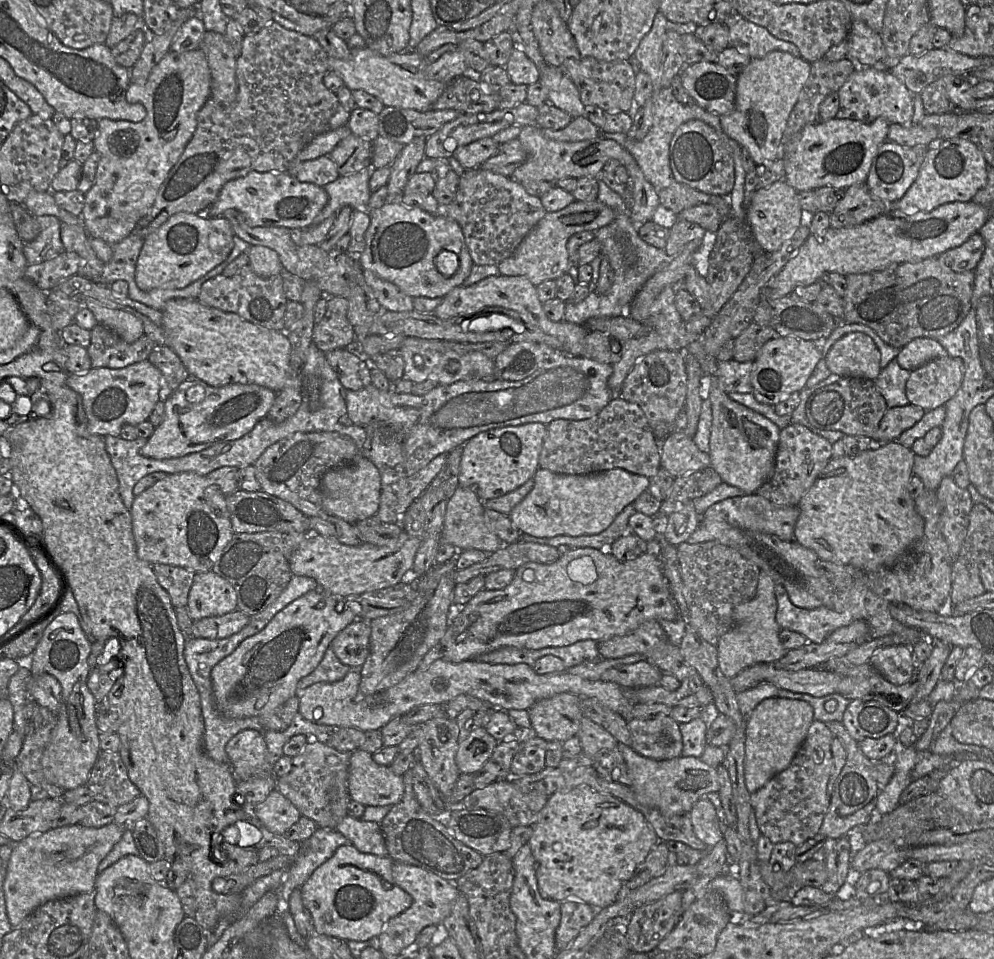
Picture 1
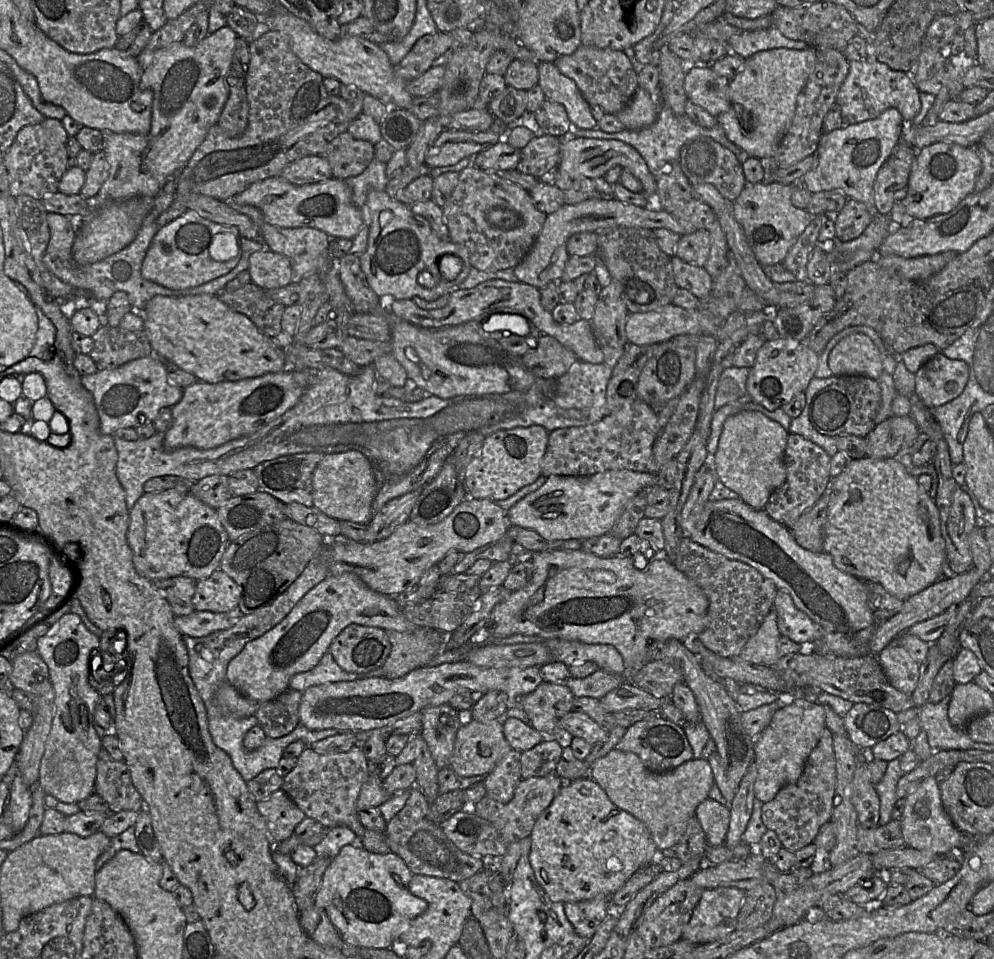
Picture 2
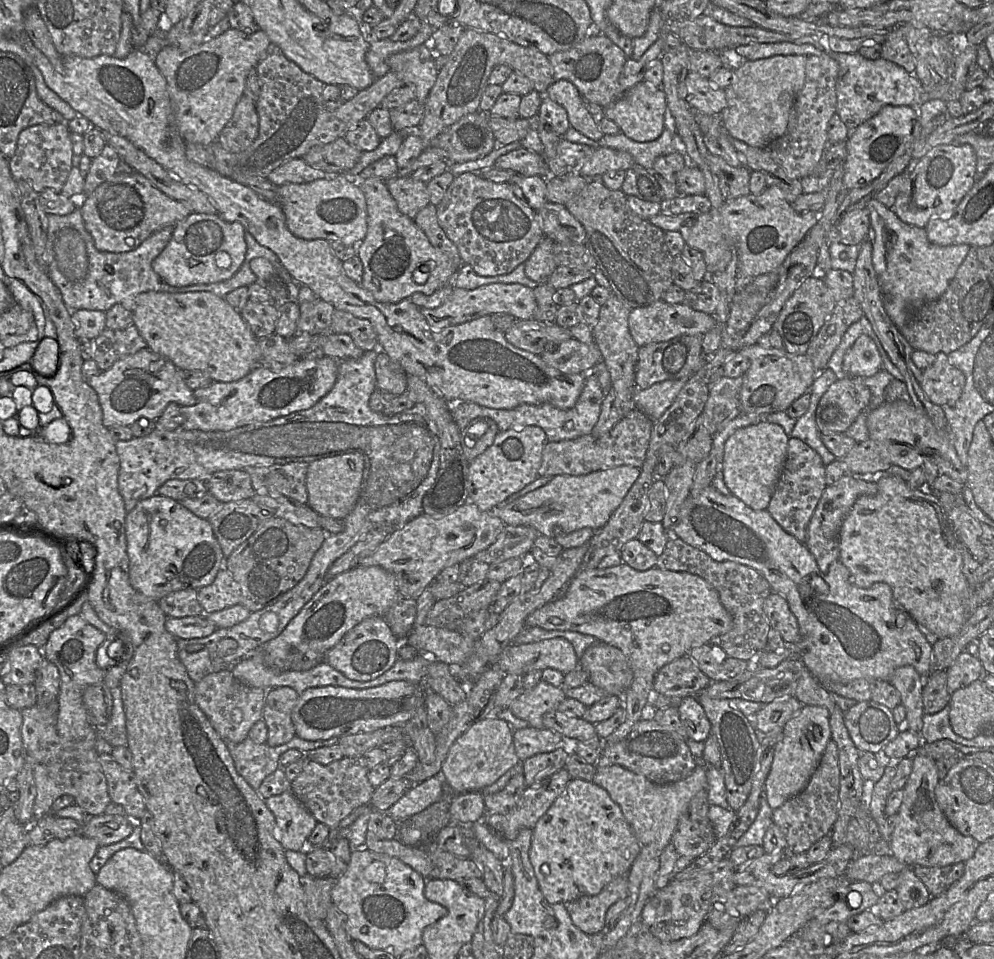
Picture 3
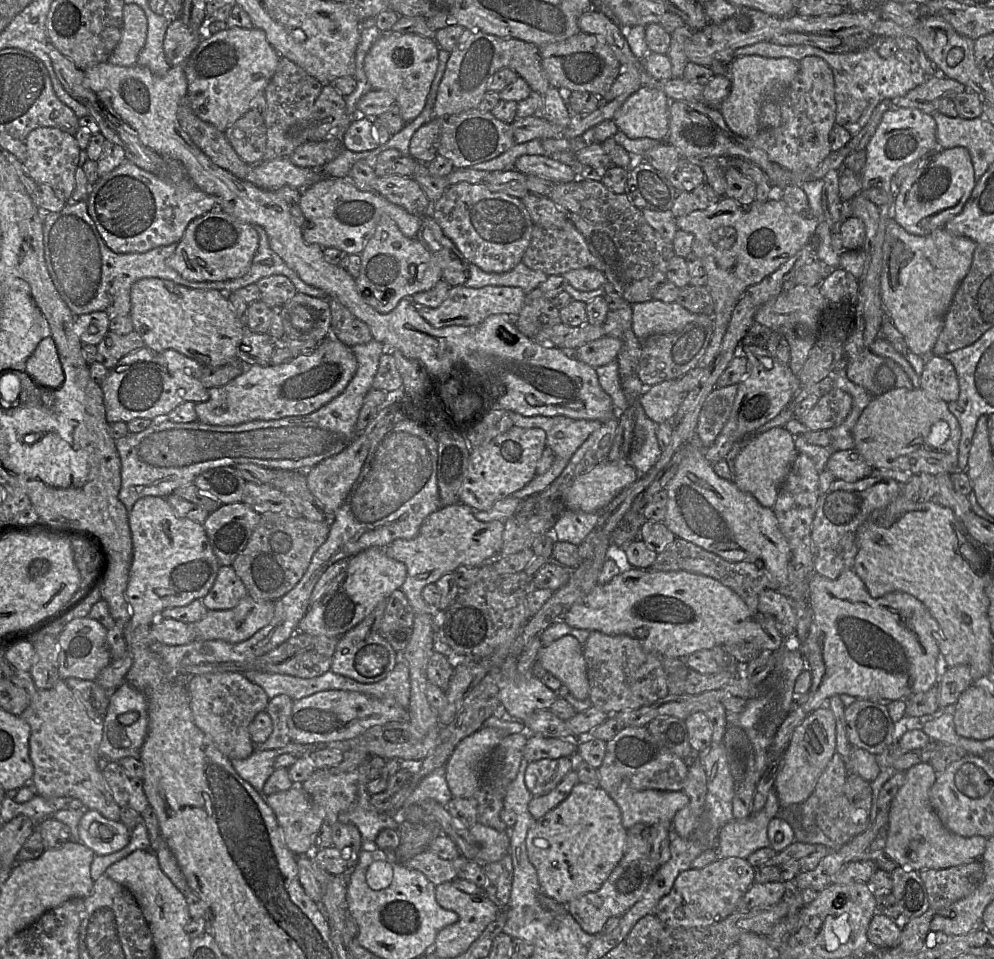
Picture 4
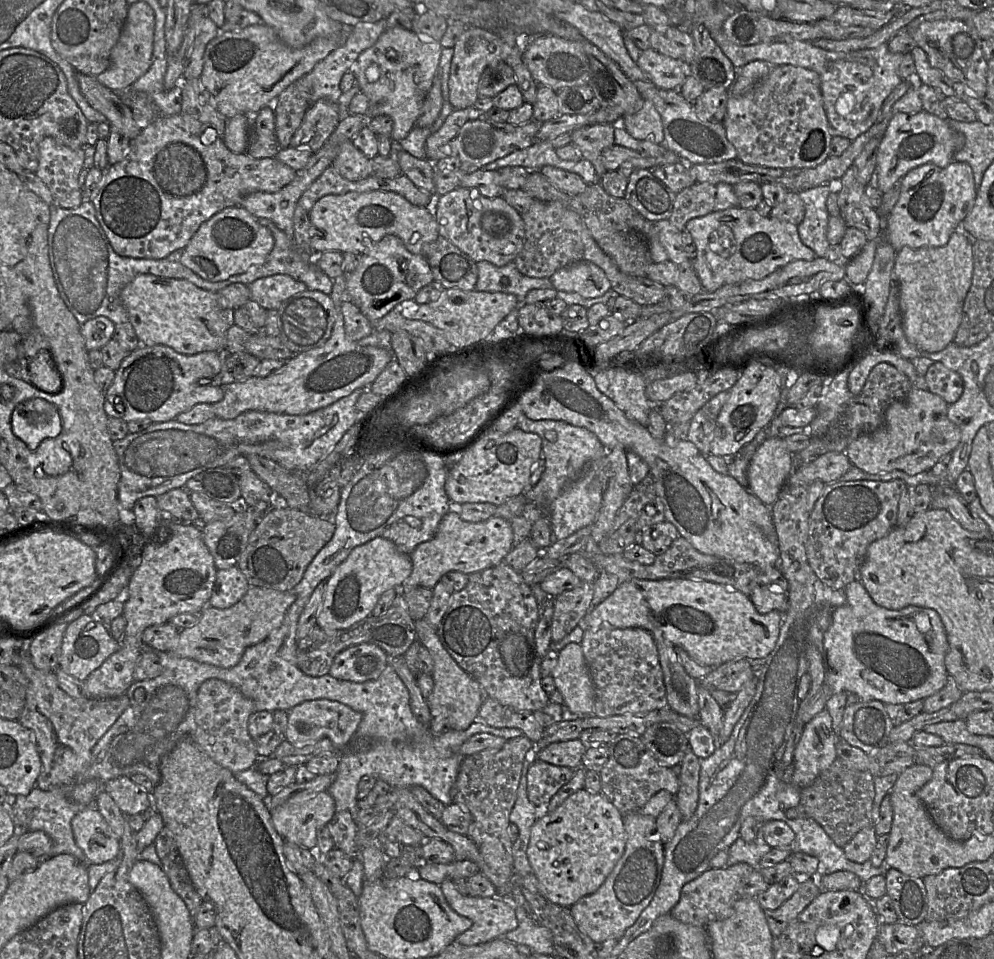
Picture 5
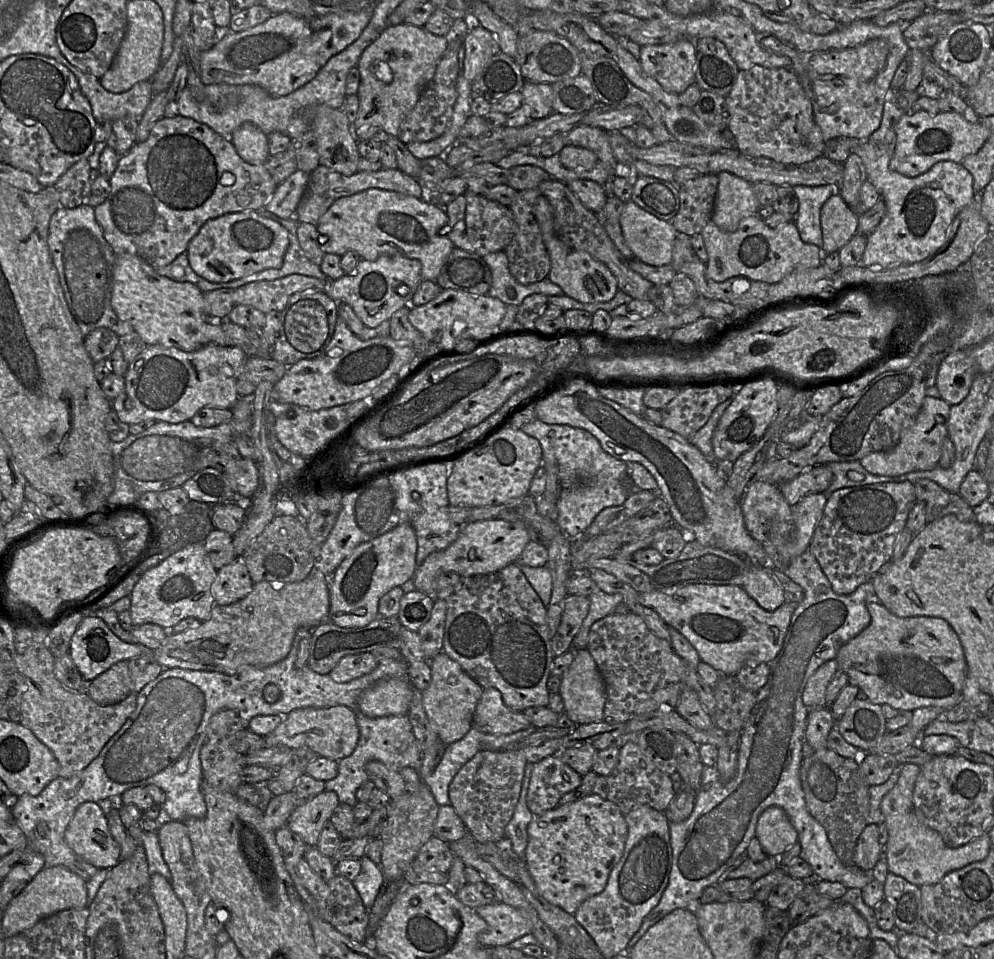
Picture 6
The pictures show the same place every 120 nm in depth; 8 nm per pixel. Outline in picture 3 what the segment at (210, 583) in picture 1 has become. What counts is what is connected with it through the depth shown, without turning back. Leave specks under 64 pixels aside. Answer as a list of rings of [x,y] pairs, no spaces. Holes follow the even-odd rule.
[[[224,567],[219,569],[211,584],[201,587],[197,591],[199,604],[207,615],[241,602],[240,585]]]

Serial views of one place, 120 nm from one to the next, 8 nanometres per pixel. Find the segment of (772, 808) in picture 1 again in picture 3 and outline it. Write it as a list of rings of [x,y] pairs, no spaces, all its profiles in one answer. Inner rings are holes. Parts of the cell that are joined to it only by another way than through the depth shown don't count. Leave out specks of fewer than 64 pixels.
[[[830,740],[807,787],[799,794],[788,799],[779,808],[773,810],[772,822],[784,834],[790,853],[806,853],[815,842],[830,834],[837,818],[839,788],[838,750],[835,742]]]

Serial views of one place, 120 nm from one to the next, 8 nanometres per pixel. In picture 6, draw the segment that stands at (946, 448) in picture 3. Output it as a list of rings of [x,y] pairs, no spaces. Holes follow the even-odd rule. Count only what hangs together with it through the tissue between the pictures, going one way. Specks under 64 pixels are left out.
[[[926,396],[918,414],[901,432],[898,443],[888,451],[872,452],[859,462],[869,473],[879,476],[900,476],[909,472],[931,470],[939,463],[942,442],[948,436],[951,405],[942,398]]]

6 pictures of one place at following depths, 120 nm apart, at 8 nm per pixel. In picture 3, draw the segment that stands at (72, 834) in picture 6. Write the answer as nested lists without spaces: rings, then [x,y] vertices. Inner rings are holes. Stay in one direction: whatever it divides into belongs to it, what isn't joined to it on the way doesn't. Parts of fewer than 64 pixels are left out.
[[[87,814],[83,835],[96,840],[100,846],[105,846],[122,841],[132,831],[132,820],[128,816]]]

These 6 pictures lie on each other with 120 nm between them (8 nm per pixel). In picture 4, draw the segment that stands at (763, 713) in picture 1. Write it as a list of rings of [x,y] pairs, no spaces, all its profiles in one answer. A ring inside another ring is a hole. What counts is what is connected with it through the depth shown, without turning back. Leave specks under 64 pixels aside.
[[[825,704],[808,714],[795,728],[789,744],[780,758],[774,784],[780,810],[791,809],[804,802],[812,794],[835,752],[836,721],[833,712]]]

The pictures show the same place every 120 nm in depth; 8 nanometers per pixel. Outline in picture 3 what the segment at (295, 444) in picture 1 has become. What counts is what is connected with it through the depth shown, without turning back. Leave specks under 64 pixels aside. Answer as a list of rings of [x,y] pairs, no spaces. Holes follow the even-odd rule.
[[[290,462],[243,468],[250,476],[255,493],[281,494],[302,504],[308,502],[306,473],[309,463]]]

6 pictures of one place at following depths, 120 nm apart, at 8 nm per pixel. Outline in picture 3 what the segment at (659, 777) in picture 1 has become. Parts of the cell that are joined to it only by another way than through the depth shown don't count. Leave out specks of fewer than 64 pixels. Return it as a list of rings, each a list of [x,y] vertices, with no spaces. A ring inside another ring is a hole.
[[[616,764],[596,768],[592,781],[604,788],[620,806],[639,843],[642,846],[654,846],[660,852],[672,842],[672,836],[685,807],[699,791],[707,789],[708,784],[705,764],[697,764],[688,777],[669,784],[656,784],[643,775]]]

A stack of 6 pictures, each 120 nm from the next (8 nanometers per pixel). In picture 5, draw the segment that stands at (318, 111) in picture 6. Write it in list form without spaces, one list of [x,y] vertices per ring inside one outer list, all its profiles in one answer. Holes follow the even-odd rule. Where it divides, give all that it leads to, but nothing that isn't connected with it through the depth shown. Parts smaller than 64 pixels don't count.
[[[352,140],[342,143],[332,166],[350,181],[360,181],[370,176],[370,159],[354,146]]]

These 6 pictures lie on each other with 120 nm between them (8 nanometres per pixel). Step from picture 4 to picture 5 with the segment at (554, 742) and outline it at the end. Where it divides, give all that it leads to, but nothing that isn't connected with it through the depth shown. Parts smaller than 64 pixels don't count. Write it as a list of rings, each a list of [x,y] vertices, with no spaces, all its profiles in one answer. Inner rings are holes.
[[[585,738],[555,742],[543,749],[535,750],[534,757],[553,765],[576,770],[582,765],[582,758],[588,745]]]

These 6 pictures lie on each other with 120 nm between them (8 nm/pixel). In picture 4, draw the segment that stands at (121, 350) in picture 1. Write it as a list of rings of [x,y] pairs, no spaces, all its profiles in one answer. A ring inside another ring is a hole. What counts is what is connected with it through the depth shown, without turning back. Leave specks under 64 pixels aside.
[[[108,330],[97,344],[96,361],[112,369],[123,356],[144,346],[142,337],[135,330],[125,335]]]

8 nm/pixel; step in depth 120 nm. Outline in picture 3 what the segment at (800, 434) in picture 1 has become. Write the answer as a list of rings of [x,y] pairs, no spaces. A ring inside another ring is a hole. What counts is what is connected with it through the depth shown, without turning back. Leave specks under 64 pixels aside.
[[[789,438],[785,464],[767,510],[786,532],[804,544],[811,517],[827,487],[825,469],[820,455],[814,449],[798,438]]]

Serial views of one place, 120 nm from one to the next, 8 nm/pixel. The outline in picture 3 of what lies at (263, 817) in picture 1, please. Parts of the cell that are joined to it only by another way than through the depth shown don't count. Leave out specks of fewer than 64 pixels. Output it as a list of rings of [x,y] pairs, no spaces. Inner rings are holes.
[[[289,790],[265,800],[276,820],[279,841],[285,850],[304,851],[308,838],[318,823]]]

